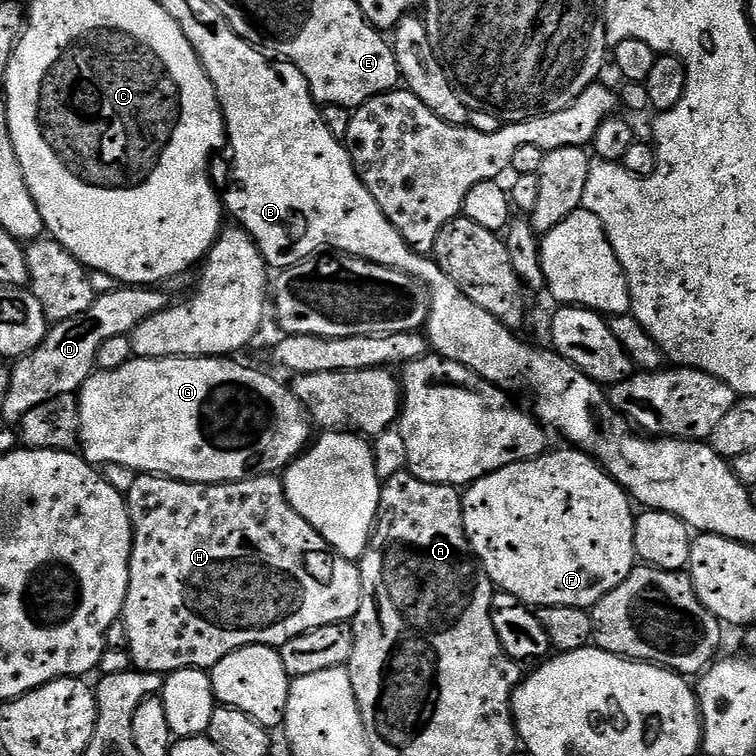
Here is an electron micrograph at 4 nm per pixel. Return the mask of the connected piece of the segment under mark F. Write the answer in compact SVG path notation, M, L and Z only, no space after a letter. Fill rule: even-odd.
M564 446L561 452L549 450L543 456L533 460L523 460L497 472L491 472L489 476L483 476L482 479L467 485L463 489L462 499L464 502L464 529L468 545L472 547L472 555L480 561L480 567L486 570L486 574L499 591L508 592L514 598L518 598L521 604L527 604L533 609L546 606L574 606L575 608L591 609L593 604L597 604L606 594L610 594L610 590L614 590L632 573L633 568L637 567L638 561L634 550L636 516L634 511L632 512L633 501L615 478L609 476L588 453L581 452L575 447Z

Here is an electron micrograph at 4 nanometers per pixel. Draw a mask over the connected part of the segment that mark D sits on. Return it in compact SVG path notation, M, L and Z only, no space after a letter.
M116 286L113 292L101 291L86 314L73 320L55 321L44 341L11 365L10 386L2 402L4 416L9 420L7 423L19 425L28 411L34 410L34 406L42 406L42 402L50 402L50 398L79 393L83 383L97 371L96 359L102 342L131 336L139 324L146 322L146 318L154 318L154 314L169 308L170 299L160 291L164 290L156 286Z

